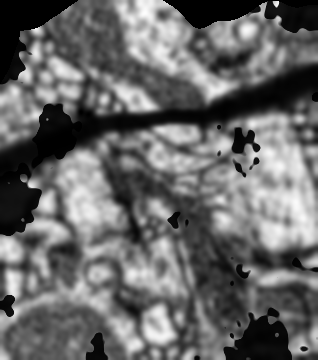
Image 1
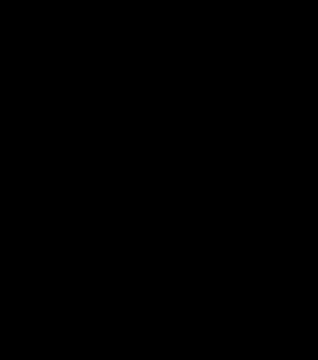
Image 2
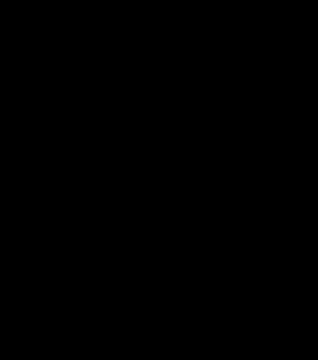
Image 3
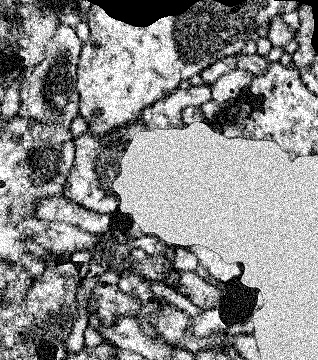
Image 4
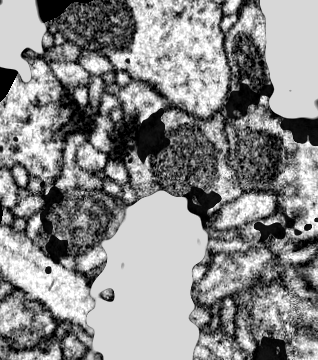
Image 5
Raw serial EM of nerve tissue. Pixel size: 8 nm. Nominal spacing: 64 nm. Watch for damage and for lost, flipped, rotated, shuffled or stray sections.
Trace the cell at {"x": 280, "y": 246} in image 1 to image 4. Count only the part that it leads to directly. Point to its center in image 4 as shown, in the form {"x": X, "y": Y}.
{"x": 27, "y": 161}

